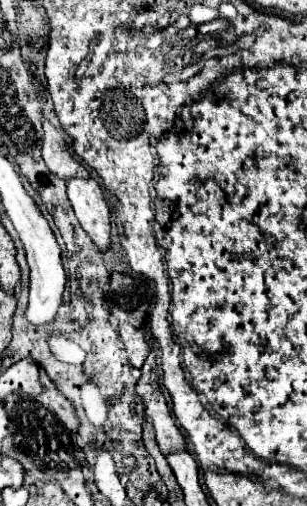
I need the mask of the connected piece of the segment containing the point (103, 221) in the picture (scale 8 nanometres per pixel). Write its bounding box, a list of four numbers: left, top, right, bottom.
[68,179,110,251]

